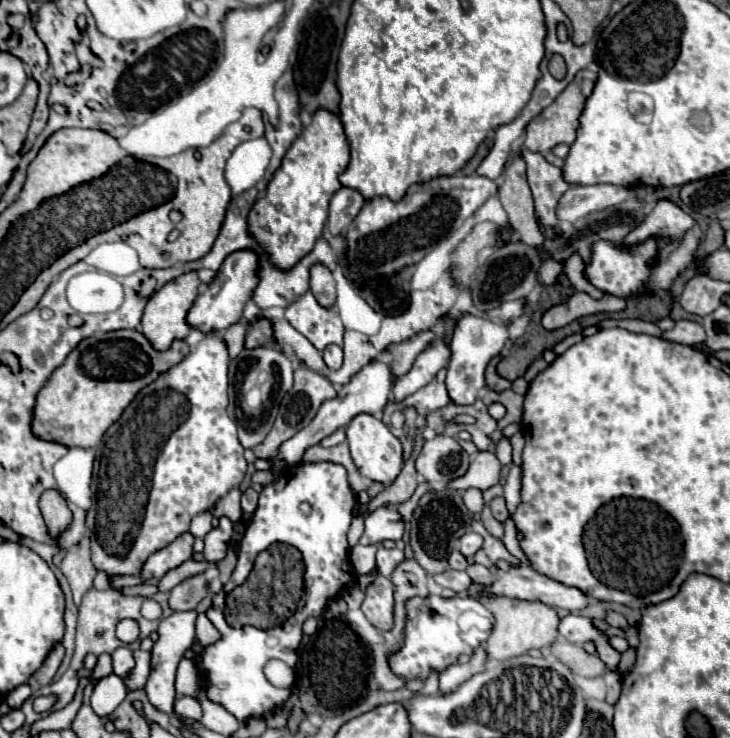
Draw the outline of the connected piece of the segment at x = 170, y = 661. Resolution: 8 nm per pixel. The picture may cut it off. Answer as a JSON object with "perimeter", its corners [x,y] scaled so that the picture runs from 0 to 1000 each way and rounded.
{"perimeter":[[[268,828],[238,831],[238,833],[222,839],[219,850],[216,850],[219,866],[211,871],[211,879],[208,879],[208,909],[205,909],[205,917],[200,925],[200,939],[203,939],[203,947],[211,958],[216,958],[233,969],[236,969],[236,955],[241,947],[241,939],[238,939],[241,904],[244,904],[244,896],[252,890],[255,879],[266,869],[266,841],[268,841]]]}

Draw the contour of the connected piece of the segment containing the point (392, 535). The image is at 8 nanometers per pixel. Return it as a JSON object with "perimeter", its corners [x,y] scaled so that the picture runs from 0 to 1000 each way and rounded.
{"perimeter":[[[518,687],[510,695],[504,695],[499,706],[501,706],[501,717],[499,717],[499,725],[493,728],[496,738],[523,736],[529,730],[534,730],[534,733],[551,730],[553,709],[551,709],[551,701],[545,698],[545,692]]]}

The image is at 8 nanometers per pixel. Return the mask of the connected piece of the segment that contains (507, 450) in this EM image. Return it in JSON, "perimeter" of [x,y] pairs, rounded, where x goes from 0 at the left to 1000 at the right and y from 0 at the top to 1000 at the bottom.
{"perimeter":[[[688,592],[685,600],[679,603],[679,619],[685,622],[688,630],[701,627],[701,606],[699,606],[699,598],[693,592]]]}

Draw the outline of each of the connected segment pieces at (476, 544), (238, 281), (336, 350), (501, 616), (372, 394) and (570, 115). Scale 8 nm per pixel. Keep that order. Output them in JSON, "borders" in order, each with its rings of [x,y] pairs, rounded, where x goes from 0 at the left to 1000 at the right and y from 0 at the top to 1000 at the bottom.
{"borders":[[[[638,722],[638,725],[630,730],[630,749],[633,749],[636,755],[649,752],[658,741],[660,741],[660,728],[658,728],[655,722]]],[[[323,340],[323,343],[312,346],[310,354],[304,356],[301,367],[296,370],[293,381],[274,394],[271,405],[266,408],[263,419],[255,427],[255,438],[263,446],[271,446],[274,451],[282,454],[288,449],[312,446],[315,440],[321,440],[323,435],[329,435],[334,411],[345,402],[348,389],[353,386],[351,364],[353,364],[353,348],[351,348],[351,343],[345,343],[345,340]]],[[[452,467],[441,476],[444,492],[449,495],[449,500],[463,500],[468,495],[468,473],[463,467]]],[[[658,806],[658,814],[679,839],[674,860],[663,874],[671,896],[690,896],[699,890],[718,888],[726,879],[742,879],[764,863],[767,839],[756,822],[740,814],[707,814],[696,809],[666,809],[666,806]]],[[[510,489],[501,497],[496,497],[466,530],[458,541],[449,541],[447,546],[441,546],[441,551],[436,554],[436,562],[425,570],[425,576],[419,576],[411,587],[405,587],[400,595],[395,595],[392,600],[386,600],[384,606],[384,619],[389,625],[395,625],[395,630],[405,630],[414,625],[414,617],[422,606],[436,603],[444,592],[455,589],[463,579],[471,579],[474,573],[479,573],[479,568],[485,568],[485,562],[493,560],[504,560],[504,562],[515,562],[518,557],[526,554],[526,549],[532,546],[532,535],[534,535],[534,524],[537,524],[537,508],[534,500],[526,489]]],[[[797,93],[792,96],[792,102],[784,107],[784,112],[778,112],[778,118],[759,134],[756,142],[751,142],[748,148],[742,148],[742,153],[737,159],[732,159],[723,169],[721,169],[721,202],[732,205],[732,207],[748,207],[756,199],[762,199],[764,194],[775,194],[784,196],[789,188],[789,175],[792,175],[792,159],[800,148],[803,134],[808,131],[811,121],[816,112],[816,99]]]]}

